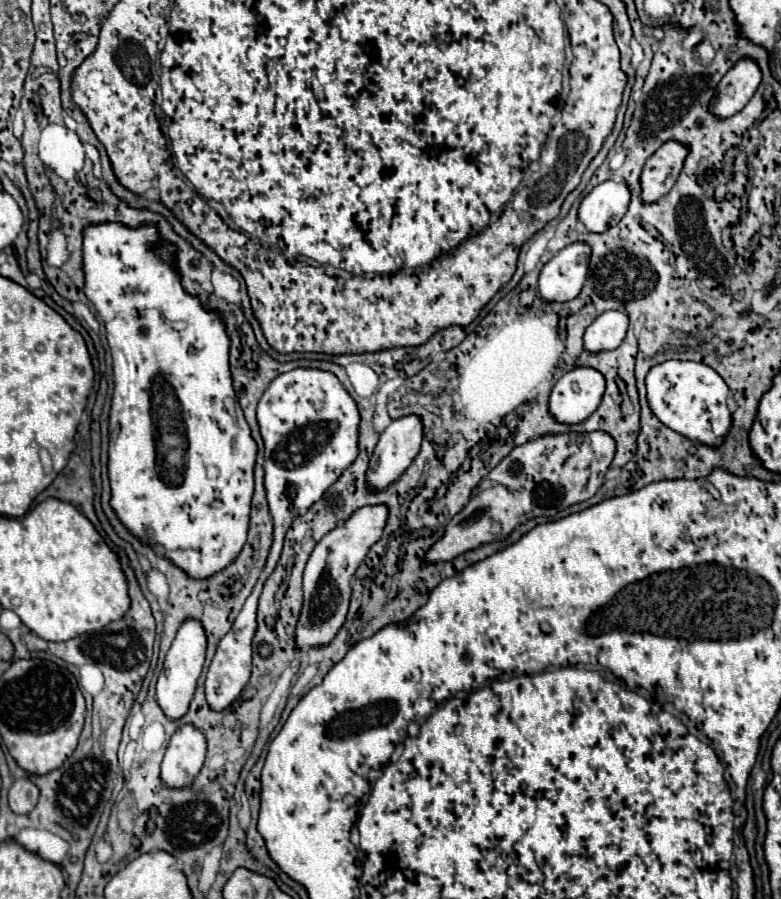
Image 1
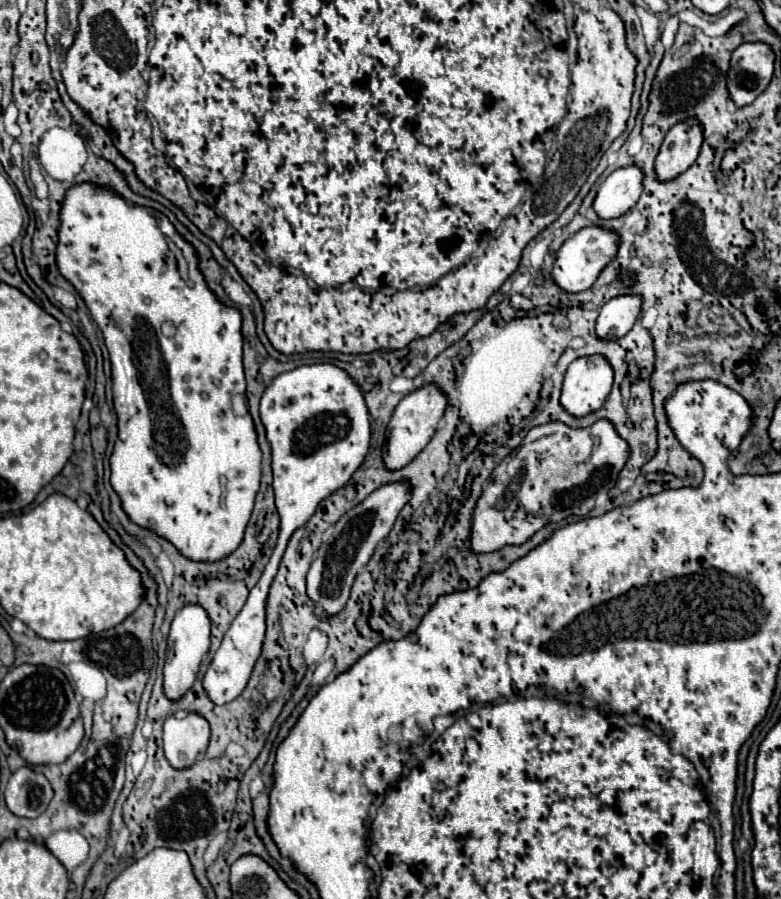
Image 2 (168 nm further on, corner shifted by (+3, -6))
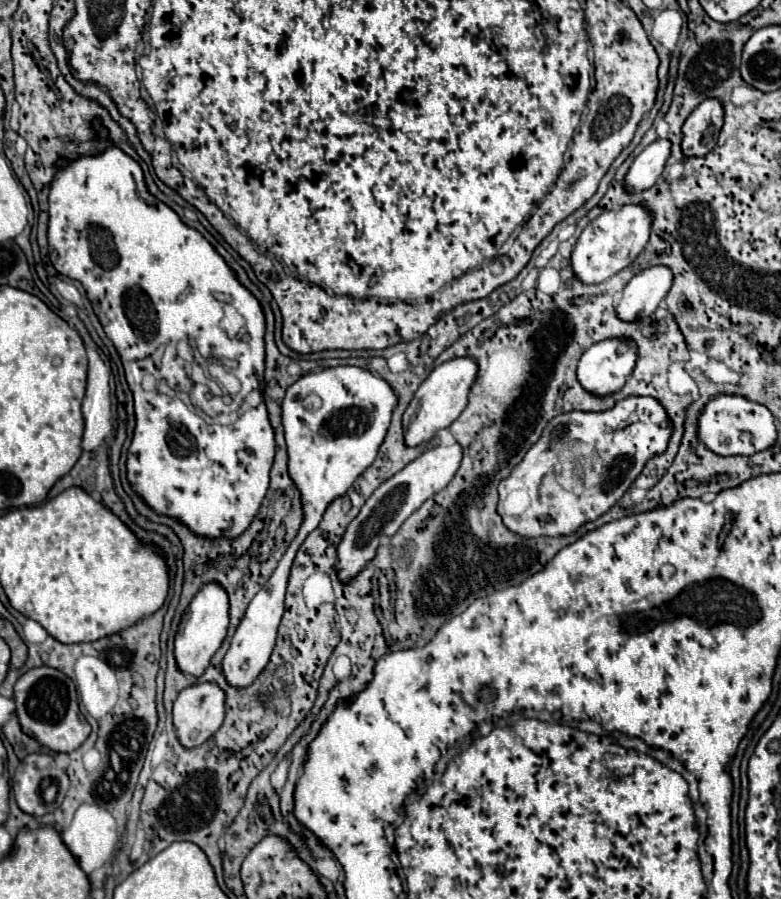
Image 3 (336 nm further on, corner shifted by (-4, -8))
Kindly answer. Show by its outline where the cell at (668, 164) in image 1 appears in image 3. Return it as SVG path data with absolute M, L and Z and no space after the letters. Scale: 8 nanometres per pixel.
M720 99L702 101L686 119L682 131L682 151L686 157L706 155L718 141L718 133L724 125L724 109Z

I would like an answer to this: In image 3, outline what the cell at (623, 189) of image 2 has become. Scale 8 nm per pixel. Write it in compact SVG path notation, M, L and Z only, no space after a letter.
M658 139L650 143L632 163L628 175L626 175L626 187L630 191L648 189L656 183L656 179L662 175L664 163L670 157L670 139Z

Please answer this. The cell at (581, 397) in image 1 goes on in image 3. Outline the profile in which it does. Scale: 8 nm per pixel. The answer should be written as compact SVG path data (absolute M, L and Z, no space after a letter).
M604 339L584 351L578 363L578 381L598 397L620 391L632 373L638 347L632 339Z

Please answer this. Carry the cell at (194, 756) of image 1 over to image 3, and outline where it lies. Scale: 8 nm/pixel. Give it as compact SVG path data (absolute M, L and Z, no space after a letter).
M196 683L182 689L174 701L174 711L172 711L180 743L188 749L202 745L220 729L224 713L226 713L226 695L216 683Z

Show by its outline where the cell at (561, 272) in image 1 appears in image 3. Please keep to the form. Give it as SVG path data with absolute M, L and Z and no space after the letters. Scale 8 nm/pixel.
M622 205L620 209L610 209L598 215L594 221L586 225L572 253L572 267L578 279L588 285L602 283L618 271L622 271L624 267L628 267L646 247L650 239L650 225L652 211L644 205Z

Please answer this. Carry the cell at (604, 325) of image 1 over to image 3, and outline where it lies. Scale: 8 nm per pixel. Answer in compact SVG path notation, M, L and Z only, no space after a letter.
M654 265L638 271L624 287L620 303L616 307L622 321L638 321L650 317L660 301L666 297L674 281L670 267Z

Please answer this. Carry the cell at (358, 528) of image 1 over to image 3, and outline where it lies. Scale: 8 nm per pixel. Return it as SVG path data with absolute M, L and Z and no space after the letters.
M458 443L450 445L450 447L432 447L426 449L420 457L416 457L414 461L410 461L402 471L398 471L394 477L390 477L388 481L384 481L374 493L372 497L364 503L364 507L360 509L358 517L348 525L346 535L342 539L342 543L338 545L338 577L342 581L348 581L350 577L354 577L376 553L376 547L380 545L380 541L388 535L392 537L400 525L432 495L436 495L438 491L442 491L452 477L456 475L458 467L462 461L462 447Z

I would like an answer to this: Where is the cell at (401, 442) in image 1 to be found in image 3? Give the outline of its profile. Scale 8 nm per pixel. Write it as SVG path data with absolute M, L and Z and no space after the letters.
M454 357L438 367L432 369L432 373L424 379L420 389L416 391L412 403L408 405L402 425L404 425L404 439L406 445L414 447L428 439L432 439L440 429L446 429L456 417L464 411L468 403L468 391L474 385L478 375L478 365L470 357Z

